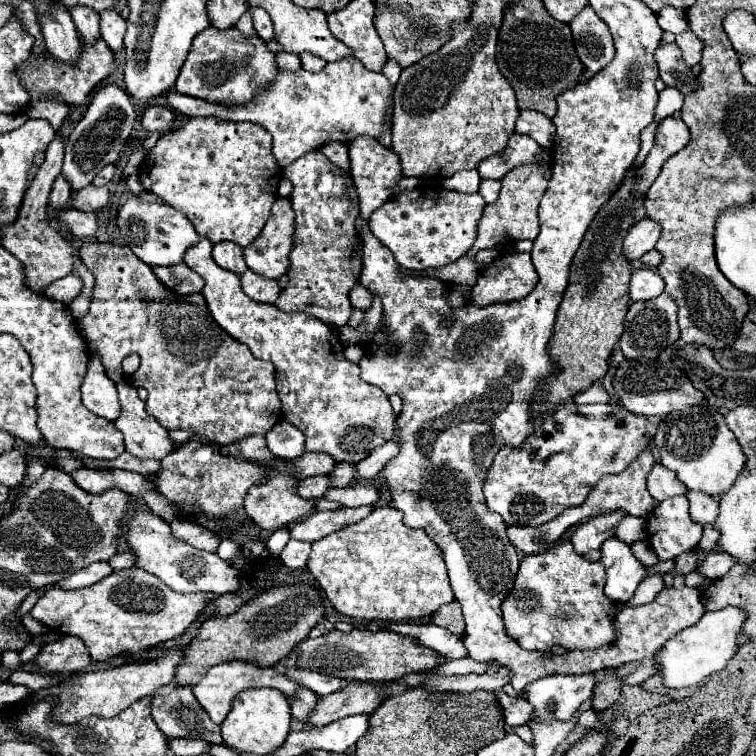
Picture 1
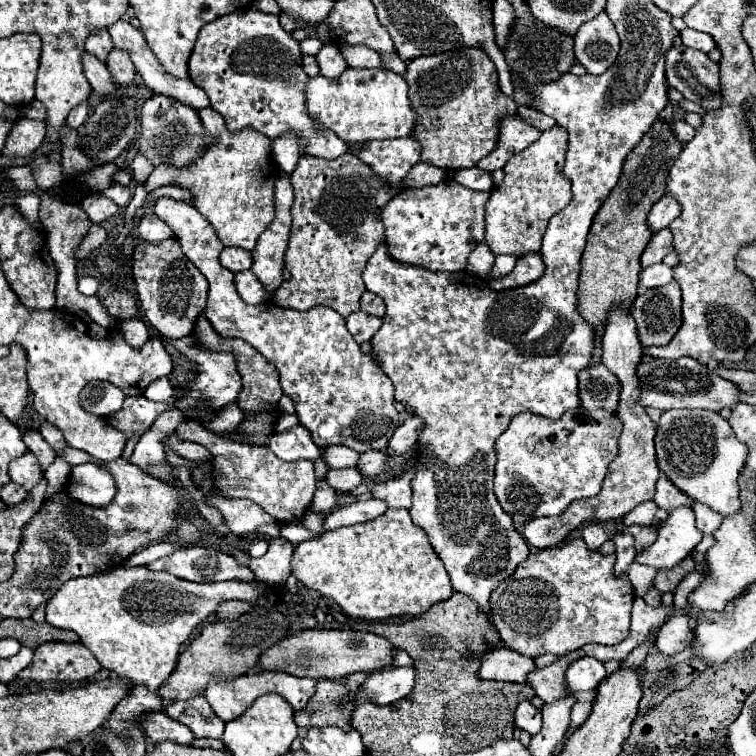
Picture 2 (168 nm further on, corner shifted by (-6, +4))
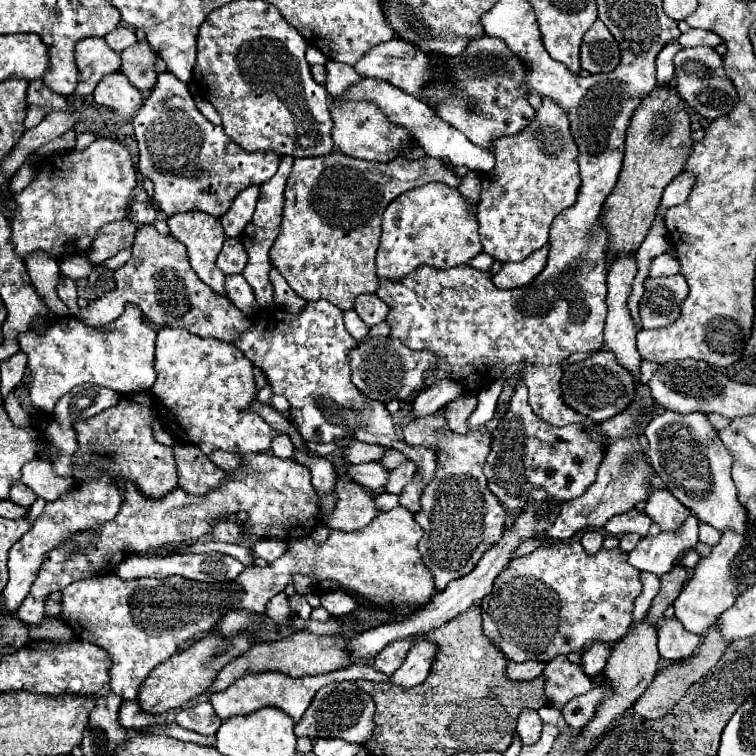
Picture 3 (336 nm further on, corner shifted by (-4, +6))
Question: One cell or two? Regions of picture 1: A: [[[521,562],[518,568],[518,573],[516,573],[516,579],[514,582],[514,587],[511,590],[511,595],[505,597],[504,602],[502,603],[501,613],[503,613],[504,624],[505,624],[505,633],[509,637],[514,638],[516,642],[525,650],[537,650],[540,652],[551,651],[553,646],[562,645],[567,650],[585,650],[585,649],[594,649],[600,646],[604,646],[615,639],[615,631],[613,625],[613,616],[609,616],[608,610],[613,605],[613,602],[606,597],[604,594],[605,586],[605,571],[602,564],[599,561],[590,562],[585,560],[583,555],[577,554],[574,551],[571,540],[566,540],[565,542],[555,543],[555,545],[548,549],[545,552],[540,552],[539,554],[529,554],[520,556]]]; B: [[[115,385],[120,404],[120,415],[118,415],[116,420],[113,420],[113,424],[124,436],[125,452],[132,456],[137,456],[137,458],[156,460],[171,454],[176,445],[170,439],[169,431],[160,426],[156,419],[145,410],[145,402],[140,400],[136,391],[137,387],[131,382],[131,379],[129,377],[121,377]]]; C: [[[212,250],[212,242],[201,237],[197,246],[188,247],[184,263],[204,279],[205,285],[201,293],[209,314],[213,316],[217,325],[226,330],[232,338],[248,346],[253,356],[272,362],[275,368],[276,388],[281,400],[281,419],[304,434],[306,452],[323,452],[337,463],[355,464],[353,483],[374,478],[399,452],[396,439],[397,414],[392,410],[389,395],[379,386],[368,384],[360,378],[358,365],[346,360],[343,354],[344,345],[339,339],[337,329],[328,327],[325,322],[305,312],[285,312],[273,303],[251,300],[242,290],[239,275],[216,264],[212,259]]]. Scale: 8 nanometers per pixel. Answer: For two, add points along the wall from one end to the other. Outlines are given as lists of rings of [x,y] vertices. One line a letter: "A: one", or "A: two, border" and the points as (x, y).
A: one
B: one
C: two, border (395, 438), (390, 438), (379, 445), (355, 464)

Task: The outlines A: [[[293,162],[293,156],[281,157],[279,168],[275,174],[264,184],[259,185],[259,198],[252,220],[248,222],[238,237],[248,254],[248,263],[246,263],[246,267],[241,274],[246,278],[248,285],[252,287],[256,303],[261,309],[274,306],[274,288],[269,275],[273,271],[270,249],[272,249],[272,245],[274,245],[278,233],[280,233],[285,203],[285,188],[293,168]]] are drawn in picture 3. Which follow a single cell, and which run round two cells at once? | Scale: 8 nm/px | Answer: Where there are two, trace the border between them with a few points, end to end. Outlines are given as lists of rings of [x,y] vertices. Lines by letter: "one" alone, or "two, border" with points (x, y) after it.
A: one

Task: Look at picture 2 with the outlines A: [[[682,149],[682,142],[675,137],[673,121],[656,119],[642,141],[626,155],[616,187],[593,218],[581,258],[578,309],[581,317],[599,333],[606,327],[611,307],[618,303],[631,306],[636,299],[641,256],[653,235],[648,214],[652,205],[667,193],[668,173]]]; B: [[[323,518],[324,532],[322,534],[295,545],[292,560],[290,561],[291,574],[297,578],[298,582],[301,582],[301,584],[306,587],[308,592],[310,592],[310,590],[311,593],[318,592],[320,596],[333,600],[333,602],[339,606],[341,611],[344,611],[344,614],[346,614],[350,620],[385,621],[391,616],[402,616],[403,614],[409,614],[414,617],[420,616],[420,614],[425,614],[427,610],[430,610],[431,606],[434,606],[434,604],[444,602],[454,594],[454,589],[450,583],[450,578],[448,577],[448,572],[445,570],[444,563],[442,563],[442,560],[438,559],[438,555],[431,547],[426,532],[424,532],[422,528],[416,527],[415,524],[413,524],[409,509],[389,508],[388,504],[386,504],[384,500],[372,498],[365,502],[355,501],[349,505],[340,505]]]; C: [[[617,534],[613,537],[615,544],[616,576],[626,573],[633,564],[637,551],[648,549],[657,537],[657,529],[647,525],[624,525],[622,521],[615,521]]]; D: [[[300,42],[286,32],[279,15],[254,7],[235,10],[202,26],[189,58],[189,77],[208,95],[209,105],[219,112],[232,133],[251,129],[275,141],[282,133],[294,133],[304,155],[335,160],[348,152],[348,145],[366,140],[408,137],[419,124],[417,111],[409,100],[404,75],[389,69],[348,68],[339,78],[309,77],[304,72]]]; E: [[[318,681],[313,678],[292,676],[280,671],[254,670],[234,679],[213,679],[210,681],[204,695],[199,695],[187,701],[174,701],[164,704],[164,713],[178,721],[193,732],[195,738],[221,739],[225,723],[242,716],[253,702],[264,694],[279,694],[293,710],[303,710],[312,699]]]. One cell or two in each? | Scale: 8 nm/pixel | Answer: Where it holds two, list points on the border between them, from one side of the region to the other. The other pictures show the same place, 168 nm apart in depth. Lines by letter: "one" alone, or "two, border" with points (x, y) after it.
A: one
B: two, border (389, 508), (374, 519), (324, 531)
C: two, border (618, 532), (624, 531), (631, 535), (636, 551)
D: two, border (309, 77), (304, 89), (307, 111), (321, 126), (332, 130), (347, 145)
E: two, border (204, 695), (203, 697), (213, 709), (213, 712), (224, 723)

